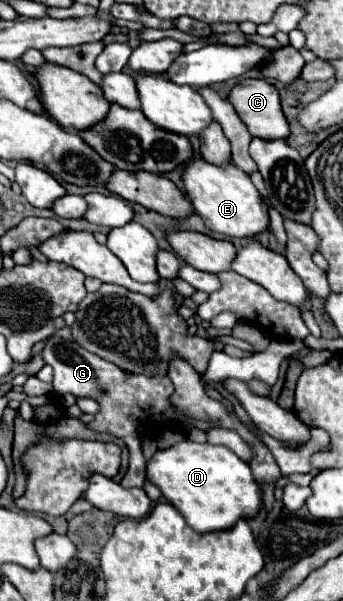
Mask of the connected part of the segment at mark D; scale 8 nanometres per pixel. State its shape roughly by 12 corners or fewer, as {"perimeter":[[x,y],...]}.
{"perimeter":[[183,440],[147,460],[197,532],[255,516],[261,488],[225,446]]}

